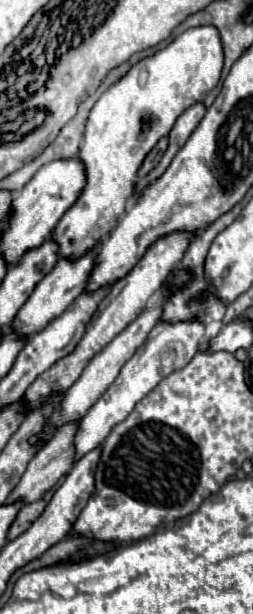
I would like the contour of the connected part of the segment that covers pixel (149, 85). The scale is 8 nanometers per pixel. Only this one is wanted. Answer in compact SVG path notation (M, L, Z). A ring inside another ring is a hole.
M194 26L178 34L166 48L136 62L98 98L80 146L80 158L86 164L88 176L86 188L52 232L62 258L80 256L90 244L108 238L110 230L124 214L126 202L134 196L136 172L144 156L170 132L176 118L186 108L202 100L202 96L218 84L222 66L224 50L218 28Z

